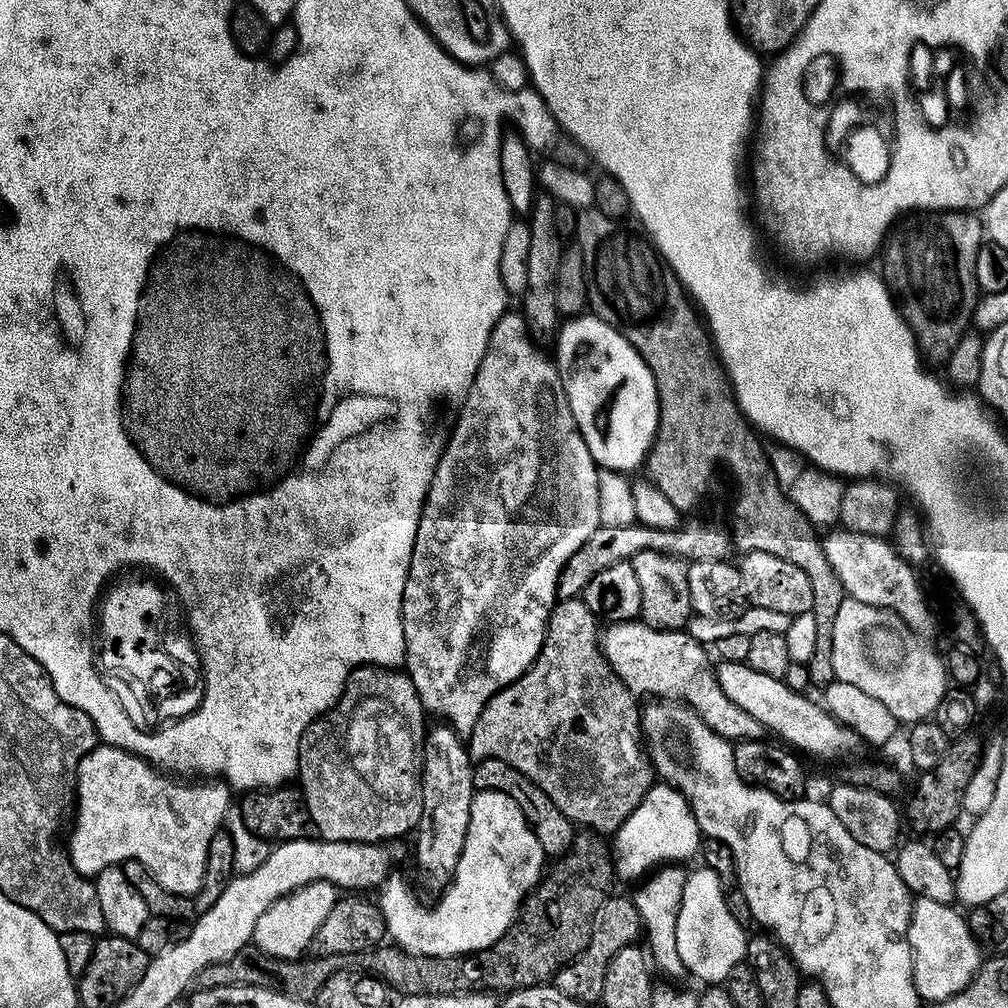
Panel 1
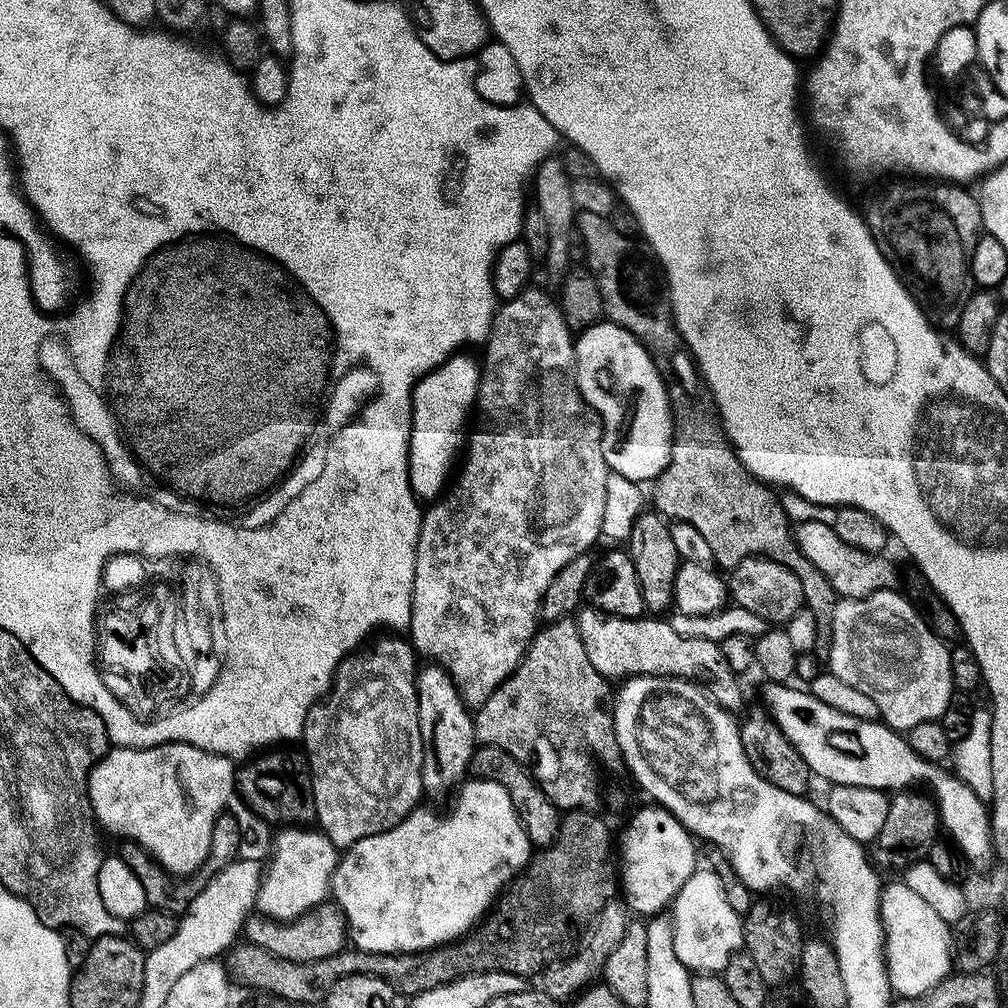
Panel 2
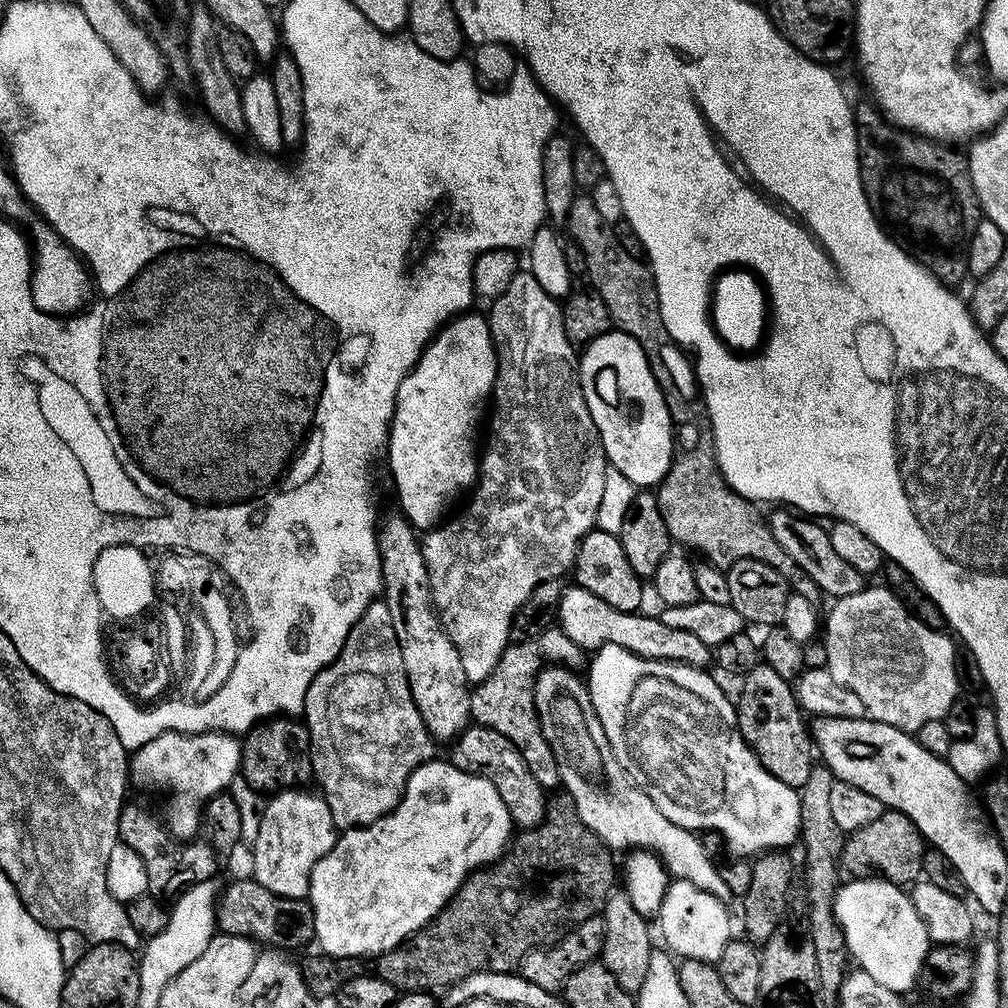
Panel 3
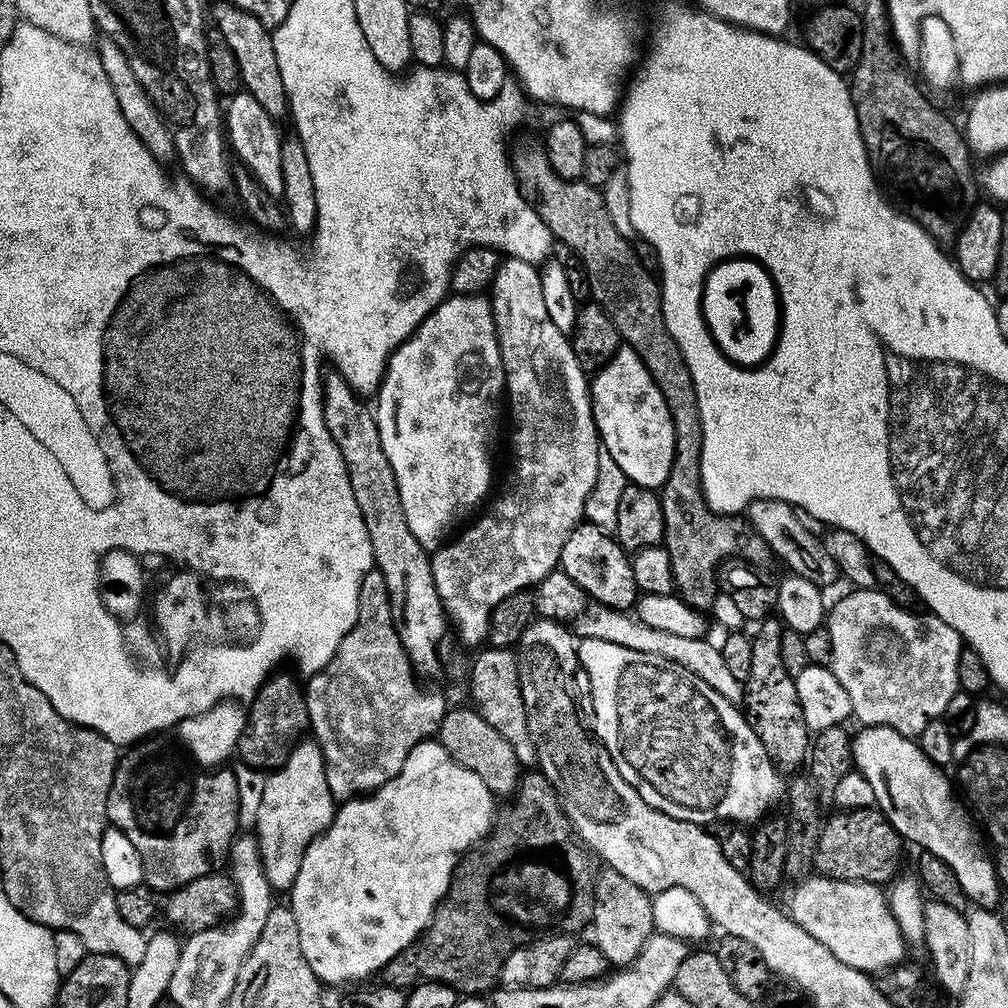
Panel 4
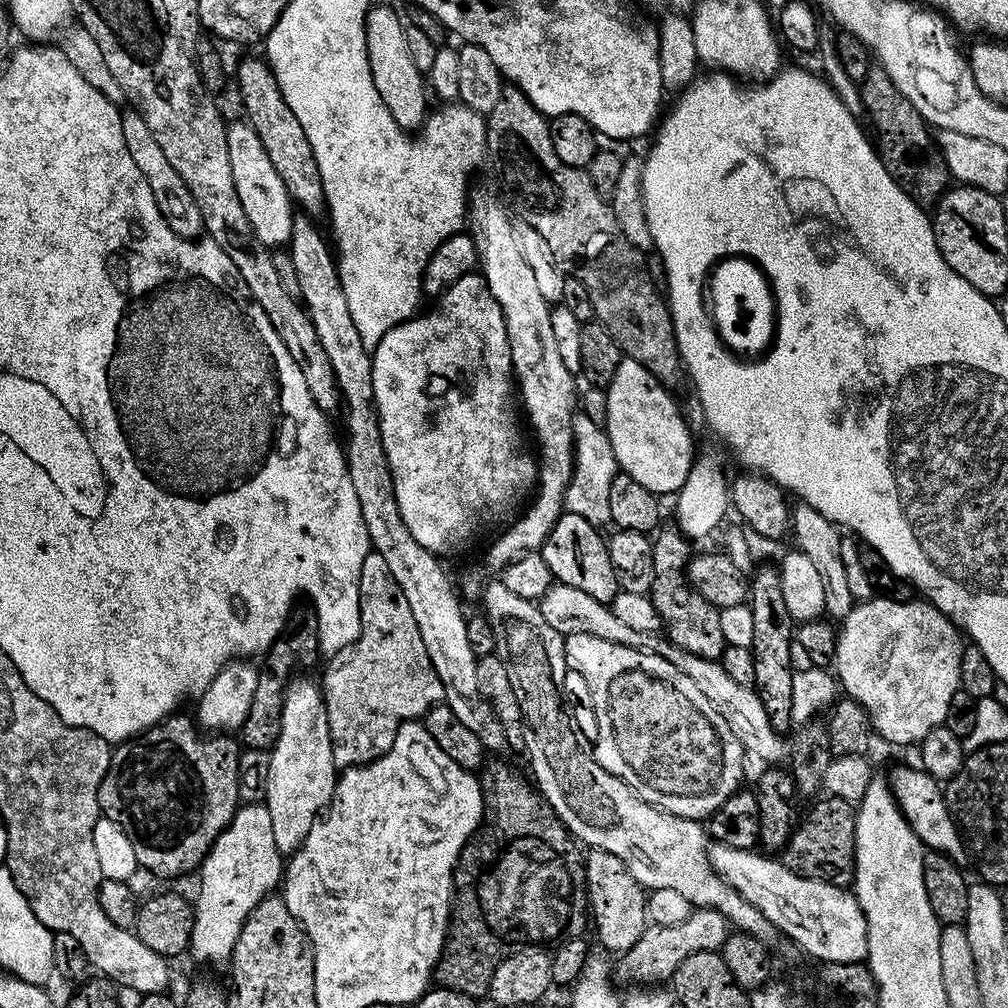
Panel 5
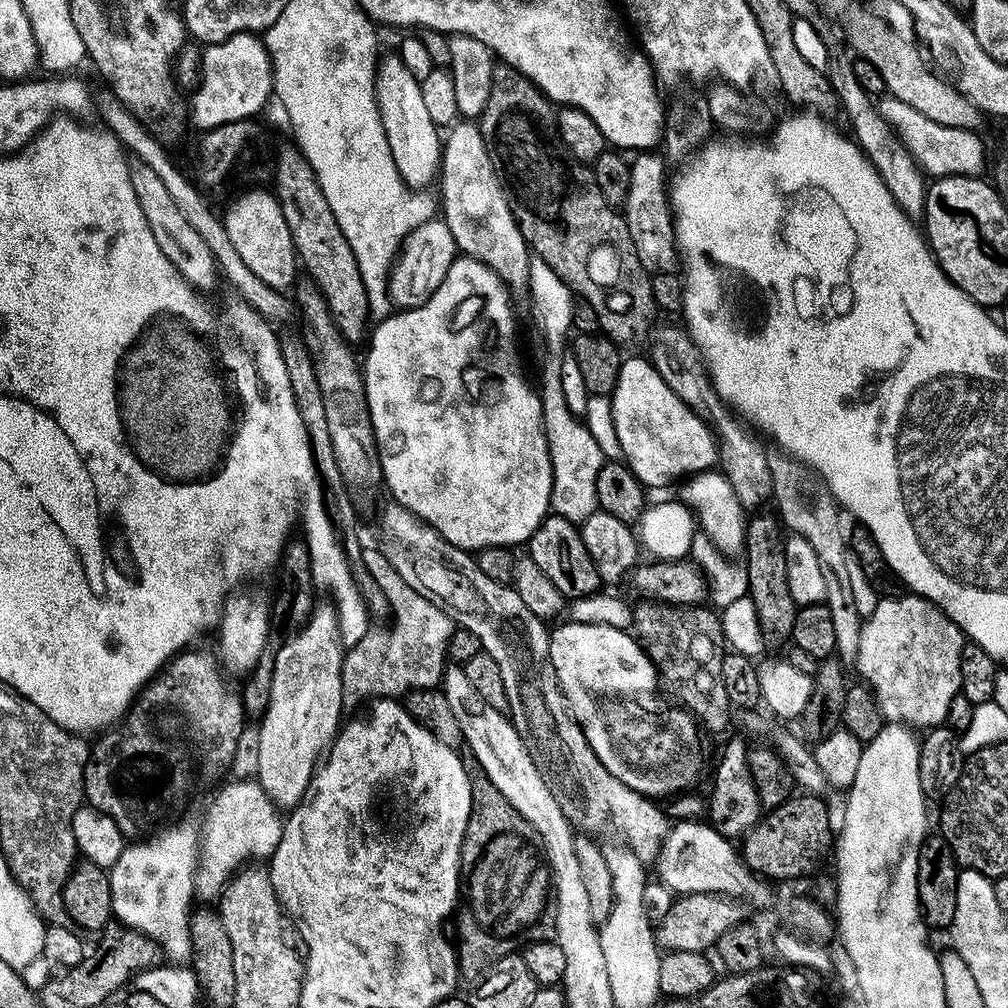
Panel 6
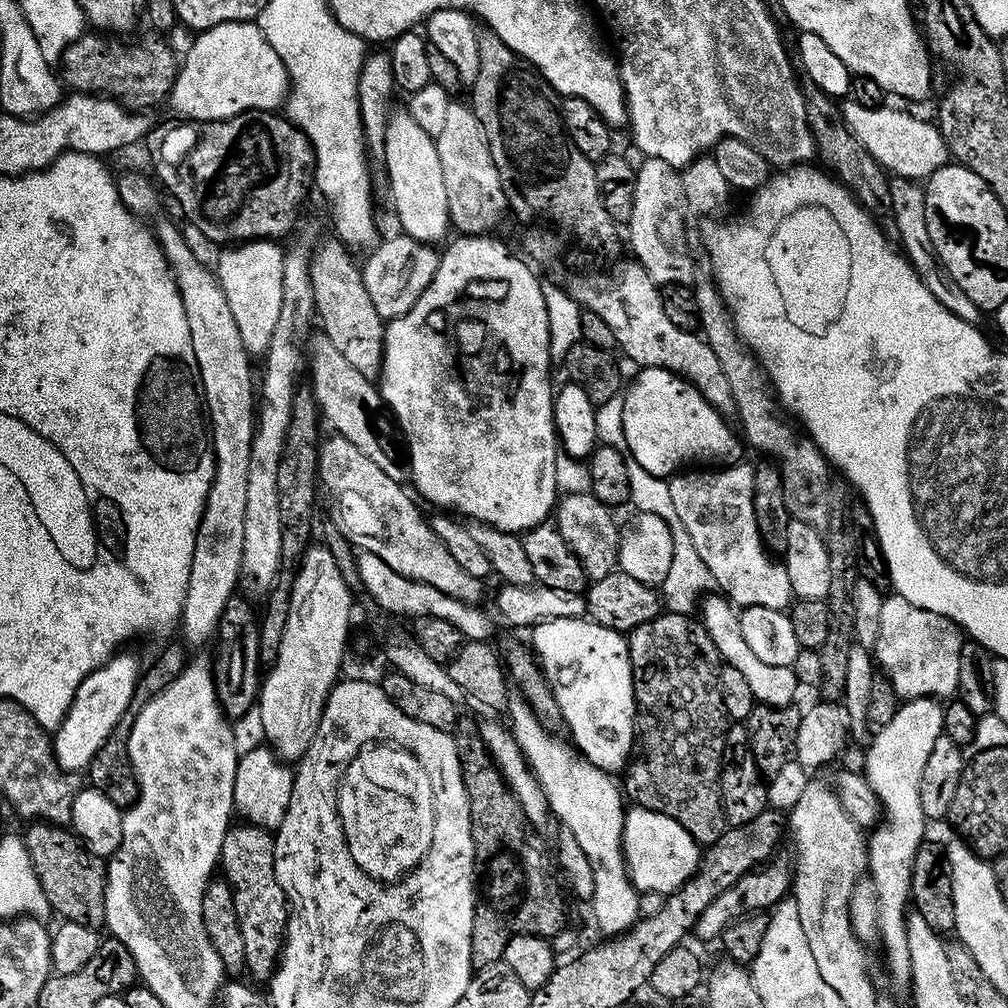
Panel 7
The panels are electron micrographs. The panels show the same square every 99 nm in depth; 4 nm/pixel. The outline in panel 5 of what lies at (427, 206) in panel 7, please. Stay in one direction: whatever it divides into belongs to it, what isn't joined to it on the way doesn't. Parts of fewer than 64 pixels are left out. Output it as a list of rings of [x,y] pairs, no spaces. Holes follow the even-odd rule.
[[[379,6],[369,8],[368,17],[364,23],[366,50],[370,62],[370,74],[374,78],[374,86],[378,94],[382,94],[382,102],[401,128],[416,130],[423,125],[426,113],[429,111],[429,93],[426,91],[425,73],[420,72],[418,66],[414,66],[414,58],[410,58],[410,50],[406,50],[406,34],[404,33],[406,24],[401,17],[400,20],[392,8],[379,8]]]

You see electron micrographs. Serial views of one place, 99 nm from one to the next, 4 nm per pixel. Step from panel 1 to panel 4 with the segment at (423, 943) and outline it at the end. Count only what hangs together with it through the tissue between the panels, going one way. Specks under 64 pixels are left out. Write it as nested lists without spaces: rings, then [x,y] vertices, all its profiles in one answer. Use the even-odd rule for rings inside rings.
[[[429,738],[422,741],[421,744],[416,744],[414,746],[414,750],[410,750],[410,754],[406,754],[406,762],[402,762],[402,770],[398,770],[398,774],[393,780],[386,782],[380,789],[378,789],[377,792],[371,793],[367,796],[358,796],[354,800],[345,800],[339,805],[339,807],[337,807],[336,816],[330,822],[330,826],[306,850],[306,854],[302,858],[302,866],[298,866],[298,878],[294,878],[294,882],[290,889],[290,895],[292,895],[290,907],[294,914],[294,918],[298,922],[298,942],[302,942],[302,954],[306,954],[306,962],[310,962],[310,970],[314,970],[314,974],[320,980],[321,985],[328,986],[328,984],[348,984],[351,980],[362,980],[358,982],[367,981],[364,980],[367,976],[372,976],[375,972],[377,975],[377,973],[388,965],[398,953],[404,951],[405,948],[408,948],[417,940],[420,933],[427,928],[429,923],[431,923],[432,915],[436,910],[436,905],[444,898],[444,895],[452,881],[452,871],[456,865],[459,864],[460,857],[473,846],[479,844],[480,841],[487,836],[489,828],[492,827],[494,819],[494,807],[492,808],[492,803],[494,803],[494,797],[492,791],[486,786],[486,782],[482,782],[482,778],[478,778],[478,774],[474,774],[474,770],[466,770],[466,766],[462,766],[458,762],[454,762],[454,758],[450,758],[450,754],[441,746],[439,739]]]

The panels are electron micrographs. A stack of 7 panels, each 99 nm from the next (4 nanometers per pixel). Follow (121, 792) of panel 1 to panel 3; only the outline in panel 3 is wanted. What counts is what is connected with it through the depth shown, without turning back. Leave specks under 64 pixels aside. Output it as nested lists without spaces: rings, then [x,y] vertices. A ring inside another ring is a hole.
[[[165,730],[130,756],[130,780],[140,788],[161,788],[168,795],[163,823],[177,840],[187,842],[202,828],[205,804],[229,787],[240,771],[240,740],[230,732]]]

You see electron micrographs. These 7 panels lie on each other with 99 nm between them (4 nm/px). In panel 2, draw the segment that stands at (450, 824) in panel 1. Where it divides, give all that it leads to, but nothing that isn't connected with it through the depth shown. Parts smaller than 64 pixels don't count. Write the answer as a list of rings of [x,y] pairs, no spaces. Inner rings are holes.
[[[428,662],[425,665],[425,668],[423,665],[416,674],[416,697],[418,698],[418,730],[422,730],[422,782],[424,783],[425,793],[431,794],[431,792],[444,792],[447,788],[453,787],[452,789],[455,789],[469,775],[468,763],[470,763],[472,756],[476,752],[478,741],[476,738],[476,725],[474,723],[473,713],[470,711],[468,705],[464,703],[464,699],[461,698],[460,691],[456,688],[455,680],[439,664]]]

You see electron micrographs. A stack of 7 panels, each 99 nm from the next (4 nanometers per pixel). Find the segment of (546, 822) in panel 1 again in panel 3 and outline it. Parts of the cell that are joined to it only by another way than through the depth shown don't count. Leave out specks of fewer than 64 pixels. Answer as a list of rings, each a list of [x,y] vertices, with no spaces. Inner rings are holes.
[[[473,723],[451,741],[450,748],[450,763],[454,767],[486,778],[486,782],[490,782],[490,786],[498,790],[498,798],[506,802],[506,810],[517,829],[534,828],[542,823],[549,799],[546,789],[540,785],[538,778],[534,778],[534,774],[530,774],[530,766],[526,766],[522,754],[518,754],[510,738],[502,738],[498,730]]]

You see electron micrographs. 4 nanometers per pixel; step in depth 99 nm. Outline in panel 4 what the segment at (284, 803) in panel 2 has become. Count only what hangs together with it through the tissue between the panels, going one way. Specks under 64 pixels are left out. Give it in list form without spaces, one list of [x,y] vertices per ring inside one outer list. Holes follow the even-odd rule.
[[[279,672],[265,680],[247,705],[244,729],[236,743],[235,755],[239,763],[248,764],[252,768],[261,770],[281,768],[286,758],[290,758],[296,745],[309,731],[308,711],[301,681],[288,672]]]

